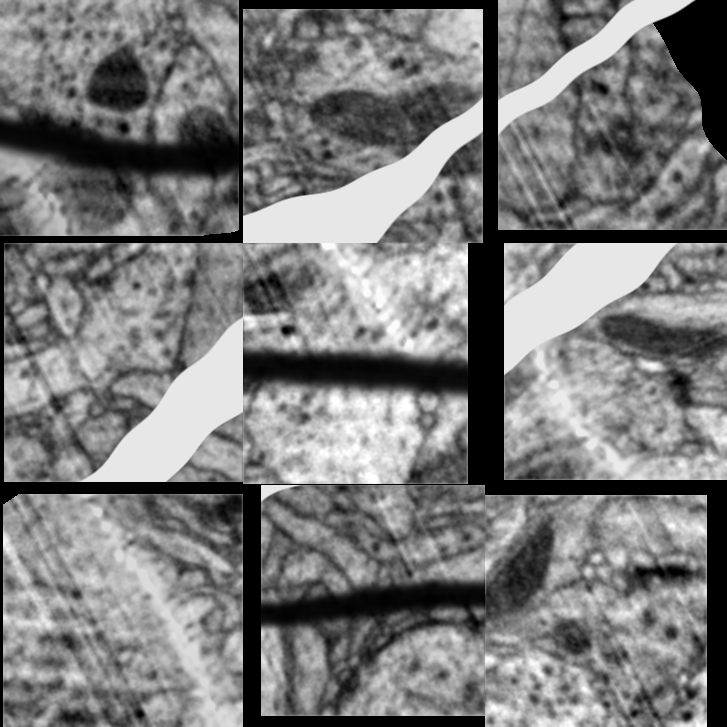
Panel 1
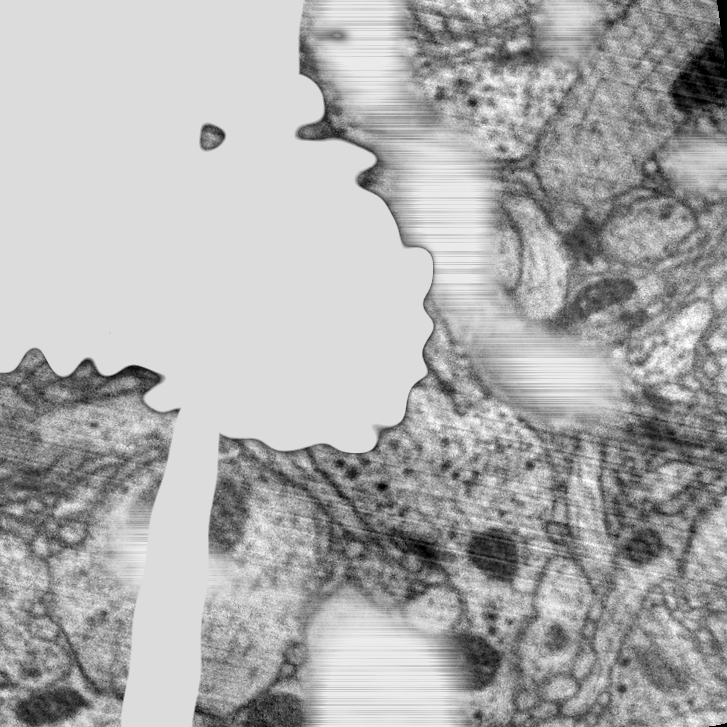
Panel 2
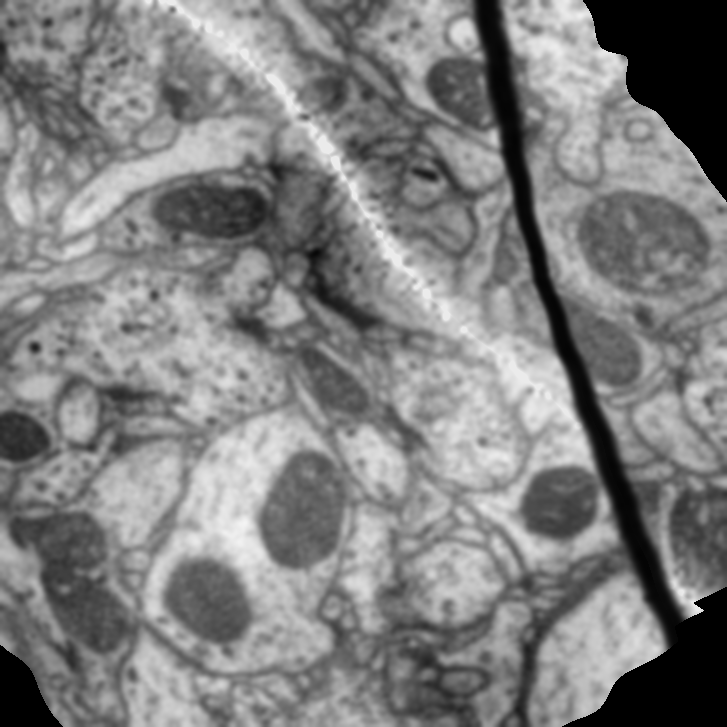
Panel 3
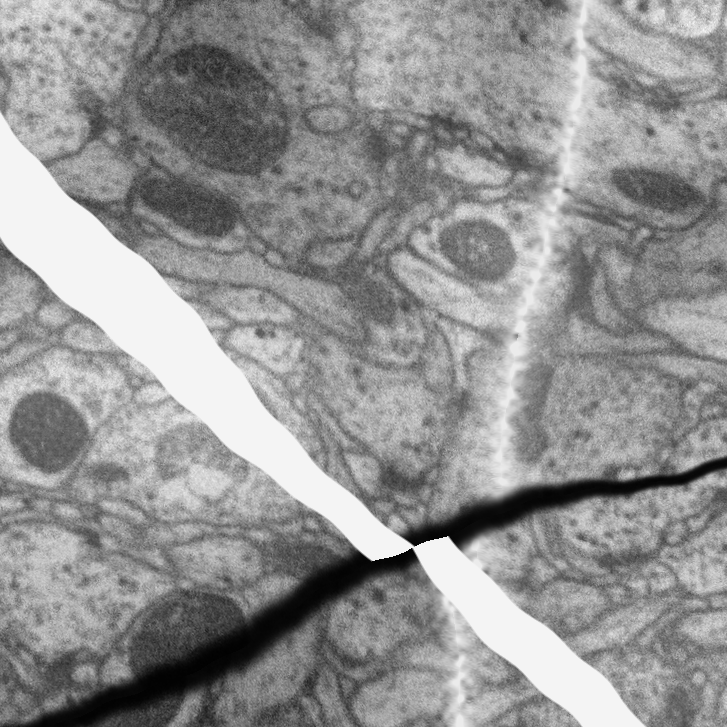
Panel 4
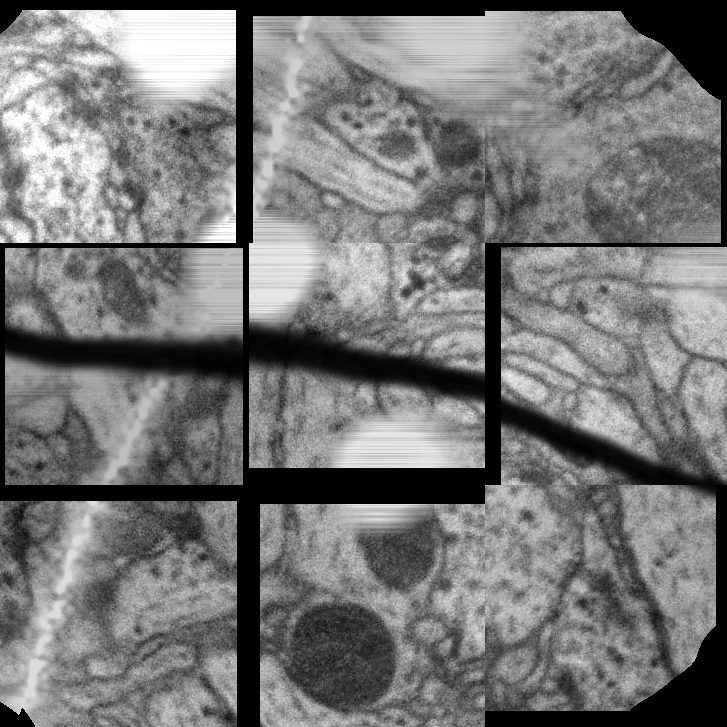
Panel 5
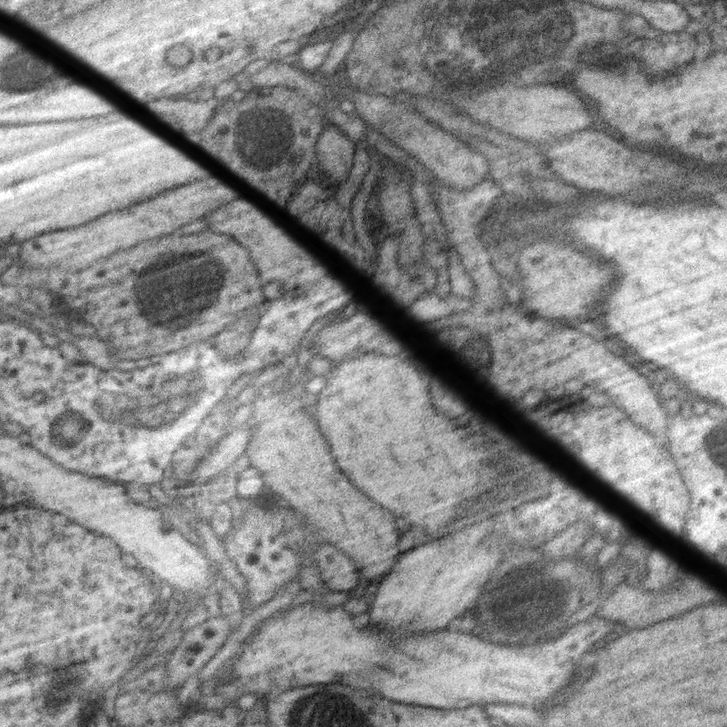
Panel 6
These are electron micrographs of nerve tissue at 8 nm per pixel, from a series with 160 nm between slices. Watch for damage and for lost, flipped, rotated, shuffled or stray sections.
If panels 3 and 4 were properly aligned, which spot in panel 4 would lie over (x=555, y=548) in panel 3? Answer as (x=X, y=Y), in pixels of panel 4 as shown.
(x=10, y=453)

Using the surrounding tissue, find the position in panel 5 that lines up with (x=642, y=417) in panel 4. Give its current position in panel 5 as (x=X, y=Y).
(x=146, y=152)

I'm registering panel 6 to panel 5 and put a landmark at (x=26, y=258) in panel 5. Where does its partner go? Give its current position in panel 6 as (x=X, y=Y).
(x=24, y=453)

